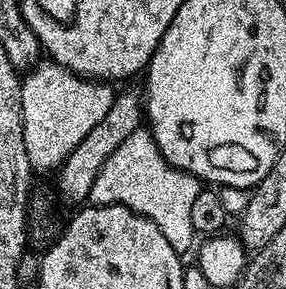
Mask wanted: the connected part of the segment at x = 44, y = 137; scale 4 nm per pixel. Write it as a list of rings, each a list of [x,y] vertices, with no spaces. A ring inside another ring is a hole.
[[[42,61],[32,67],[23,76],[21,85],[25,153],[31,168],[37,172],[60,167],[68,153],[108,113],[116,94],[111,84],[85,79],[53,61]]]

